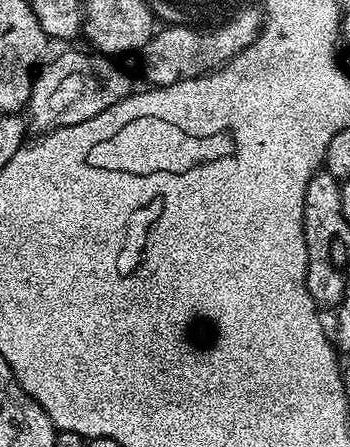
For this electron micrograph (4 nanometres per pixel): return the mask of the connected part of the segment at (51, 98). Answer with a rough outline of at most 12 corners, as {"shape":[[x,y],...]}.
{"shape":[[94,50],[63,52],[34,73],[25,112],[46,134],[89,122],[132,95]]}

